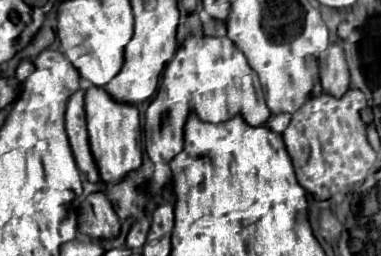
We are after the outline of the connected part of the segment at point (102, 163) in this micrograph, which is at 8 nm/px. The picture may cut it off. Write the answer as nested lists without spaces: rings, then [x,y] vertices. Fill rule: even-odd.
[[[90,87],[84,99],[86,107],[86,123],[88,137],[100,179],[104,183],[120,183],[126,175],[142,165],[142,145],[140,145],[140,123],[138,109],[134,105],[120,105],[116,101],[108,101],[104,89]]]

